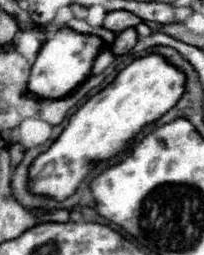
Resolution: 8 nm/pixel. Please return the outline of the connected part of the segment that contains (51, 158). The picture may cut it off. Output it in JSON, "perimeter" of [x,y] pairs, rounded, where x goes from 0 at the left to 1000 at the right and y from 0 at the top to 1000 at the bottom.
{"perimeter":[[[716,212],[627,251],[549,329],[461,369],[333,478],[255,573],[147,651],[147,745],[275,784],[333,776],[412,690],[451,627],[529,627],[588,604],[627,557],[735,478],[814,447],[912,353],[912,290],[784,212]]]}

